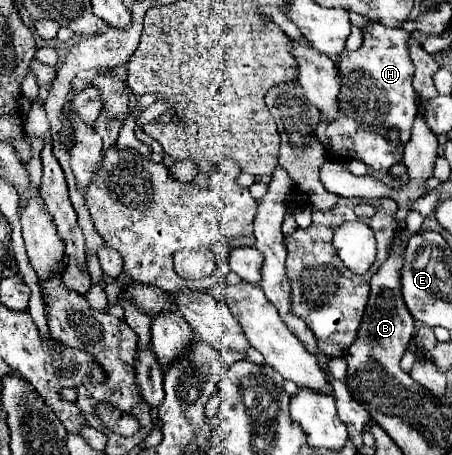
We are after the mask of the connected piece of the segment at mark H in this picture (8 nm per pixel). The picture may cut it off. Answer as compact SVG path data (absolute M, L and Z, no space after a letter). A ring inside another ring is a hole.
M373 24L371 30L363 30L363 46L357 52L347 52L337 60L341 72L341 120L333 124L317 126L317 138L325 144L327 156L333 160L359 158L377 172L389 172L395 162L403 160L403 148L391 146L385 138L385 130L397 128L401 142L411 136L413 116L417 114L415 90L411 78L415 72L409 56L411 32L403 28L385 28Z

